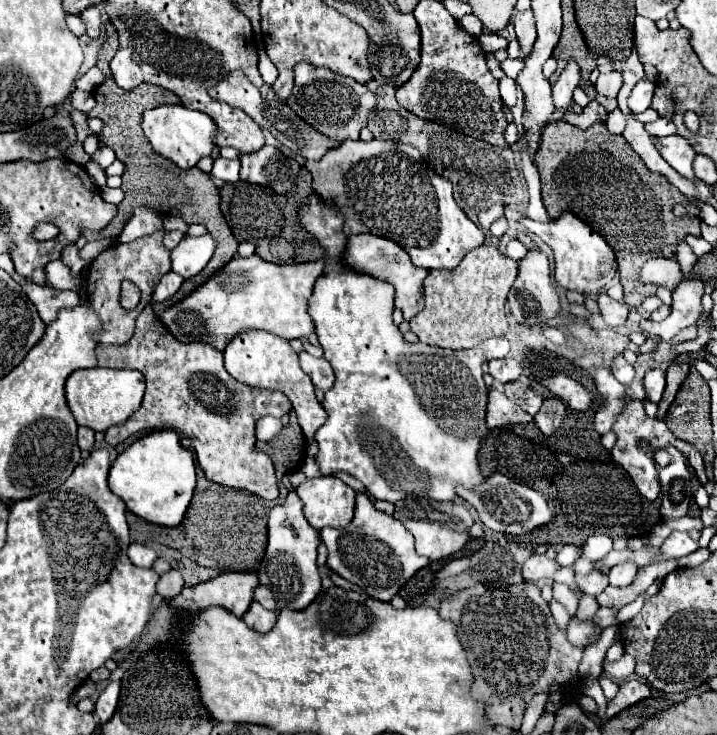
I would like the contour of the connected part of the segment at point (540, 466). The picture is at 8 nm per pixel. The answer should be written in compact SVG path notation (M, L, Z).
M579 376L579 380L587 382L587 390L593 394L593 402L587 410L567 410L555 436L543 436L535 422L491 430L479 448L481 472L485 476L501 472L515 482L535 488L547 498L553 522L545 528L545 536L539 534L539 542L573 544L581 548L591 534L605 534L613 540L649 536L653 528L663 522L659 512L661 500L651 502L643 498L629 474L613 460L611 452L601 446L601 436L593 426L599 394L593 380L585 376Z

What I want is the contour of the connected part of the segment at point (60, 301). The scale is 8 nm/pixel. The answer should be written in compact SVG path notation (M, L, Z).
M14 269L8 272L23 288L23 292L27 292L29 300L35 304L35 308L37 308L37 312L45 324L53 322L61 308L71 308L71 306L79 304L79 292L77 290L55 290L49 284L29 282L25 276L19 276Z

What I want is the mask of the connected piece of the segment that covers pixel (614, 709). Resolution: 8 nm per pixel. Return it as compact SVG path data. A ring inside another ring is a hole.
M627 680L625 684L619 686L617 696L613 700L609 700L609 704L607 704L607 716L613 718L621 710L637 704L639 700L645 700L649 694L651 694L651 688L645 682L641 682L641 680Z

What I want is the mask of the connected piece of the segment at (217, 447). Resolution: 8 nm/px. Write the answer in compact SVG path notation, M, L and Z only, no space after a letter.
M147 304L137 318L135 334L121 346L99 344L99 366L133 368L145 376L145 400L141 408L121 426L105 432L105 442L117 446L139 432L175 430L185 448L193 450L197 462L211 482L253 492L261 498L277 498L279 486L273 462L255 450L255 424L263 416L281 418L291 410L283 392L253 388L235 380L223 364L223 352L205 342L183 344L171 336L163 322Z

